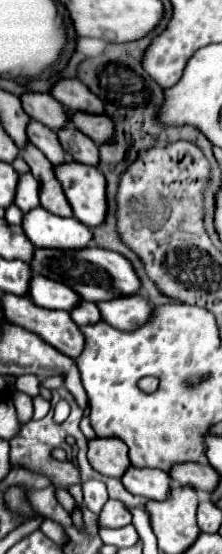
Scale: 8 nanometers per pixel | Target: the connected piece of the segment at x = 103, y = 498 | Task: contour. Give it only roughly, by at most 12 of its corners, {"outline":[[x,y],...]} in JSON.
{"outline":[[101,480],[83,482],[83,504],[99,514],[109,500]]}

